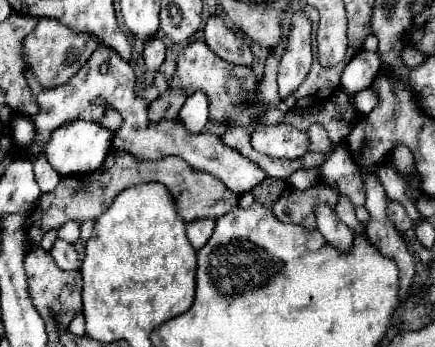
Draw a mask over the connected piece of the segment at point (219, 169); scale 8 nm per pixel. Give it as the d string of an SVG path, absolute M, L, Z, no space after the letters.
M100 44L98 50L90 56L90 60L78 70L76 76L72 76L66 84L42 90L36 98L40 112L32 118L36 124L36 130L40 134L40 142L44 142L50 132L62 124L74 122L74 120L98 120L100 118L100 106L96 104L98 96L104 96L104 100L122 116L120 130L114 132L112 147L116 150L130 152L140 160L158 160L164 156L180 156L196 170L214 174L220 178L226 188L234 190L236 194L250 192L256 184L260 184L266 174L248 158L240 156L236 150L222 144L220 136L204 132L200 136L194 136L182 128L178 120L166 120L152 124L148 118L148 102L136 96L136 78L130 68L130 64L123 60L115 51Z

